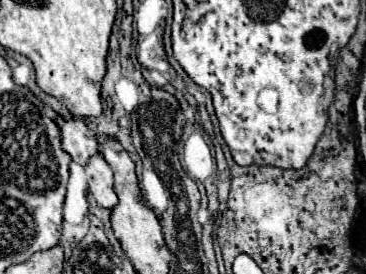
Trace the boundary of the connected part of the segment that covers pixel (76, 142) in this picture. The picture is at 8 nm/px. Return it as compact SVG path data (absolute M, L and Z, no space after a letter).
M69 119L59 129L63 149L71 155L75 163L85 165L91 155L99 153L99 141L95 139L93 131L89 131L83 119Z

